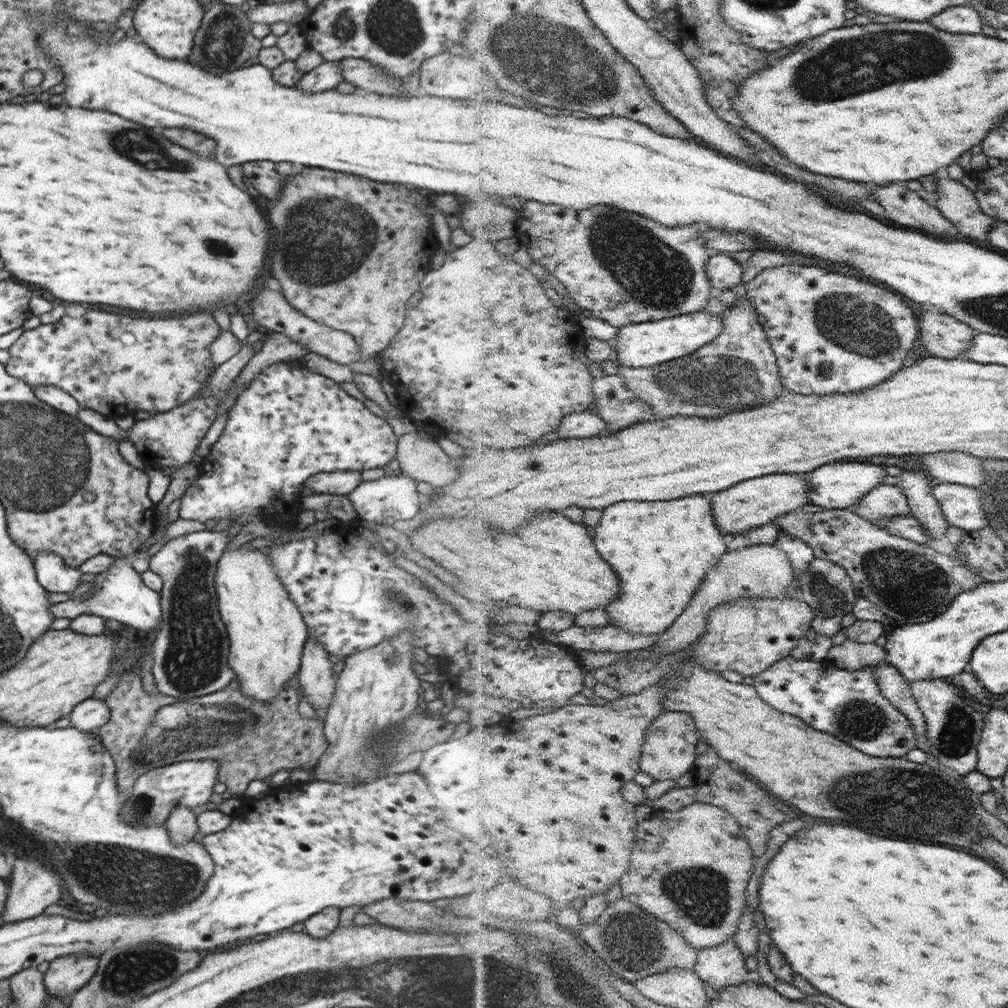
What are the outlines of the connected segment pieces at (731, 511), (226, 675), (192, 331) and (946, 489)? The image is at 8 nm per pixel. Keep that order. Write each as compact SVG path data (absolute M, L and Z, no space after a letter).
M810 474L766 475L763 477L745 480L728 490L717 492L712 500L715 506L715 515L718 524L725 534L745 534L747 530L776 522L779 518L800 510L802 506L813 503L811 499Z
M216 529L192 532L178 538L170 536L166 544L149 558L149 569L163 581L162 590L159 592L162 618L157 626L149 667L155 680L155 690L163 695L176 697L178 700L191 699L221 691L234 681L234 670L228 664L231 642L219 613L214 584L218 559L229 542L230 538L216 534Z
M92 310L92 312L69 312L60 318L55 324L42 324L34 330L28 330L16 340L7 350L9 352L9 360L5 365L8 375L20 380L26 380L35 390L38 386L55 386L61 388L64 392L73 396L79 404L80 408L92 408L103 414L108 419L133 414L138 410L156 410L157 412L166 412L171 408L176 408L182 404L186 404L195 397L201 395L204 390L209 376L214 372L216 366L212 363L212 354L210 352L211 344L222 334L221 328L212 318L210 314L204 312L196 312L196 314L184 314L184 316L168 316L168 318L130 318L130 316L120 316L120 314L111 314L110 312L100 312L100 310Z
M945 482L932 488L931 493L936 497L944 518L951 526L971 531L988 525L979 489Z

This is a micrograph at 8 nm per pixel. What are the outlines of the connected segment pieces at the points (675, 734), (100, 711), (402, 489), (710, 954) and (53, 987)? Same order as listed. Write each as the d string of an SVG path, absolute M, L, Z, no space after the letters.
M666 711L658 717L650 727L642 757L642 771L648 773L656 781L678 780L692 772L698 760L698 744L703 734L693 714L689 712Z
M90 697L79 702L68 716L71 722L70 727L92 734L109 722L110 707L104 700Z
M405 473L390 475L377 480L362 481L347 497L353 501L353 507L357 512L358 520L376 522L378 525L389 525L397 520L416 520L416 512L420 510L420 504L424 498L416 489L417 481Z
M735 938L699 951L697 973L717 991L738 986L750 978L748 956Z
M71 954L55 958L43 974L50 996L68 999L82 988L98 970L99 958L92 955Z

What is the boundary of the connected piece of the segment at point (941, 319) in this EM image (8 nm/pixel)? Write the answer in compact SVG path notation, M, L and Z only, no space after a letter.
M924 312L918 318L922 344L930 356L952 360L968 352L976 335L969 325L945 313Z

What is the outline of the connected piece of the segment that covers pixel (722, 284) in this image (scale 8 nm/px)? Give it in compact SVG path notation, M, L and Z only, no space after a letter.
M713 253L709 260L709 275L717 292L736 290L744 283L745 268L729 253Z

